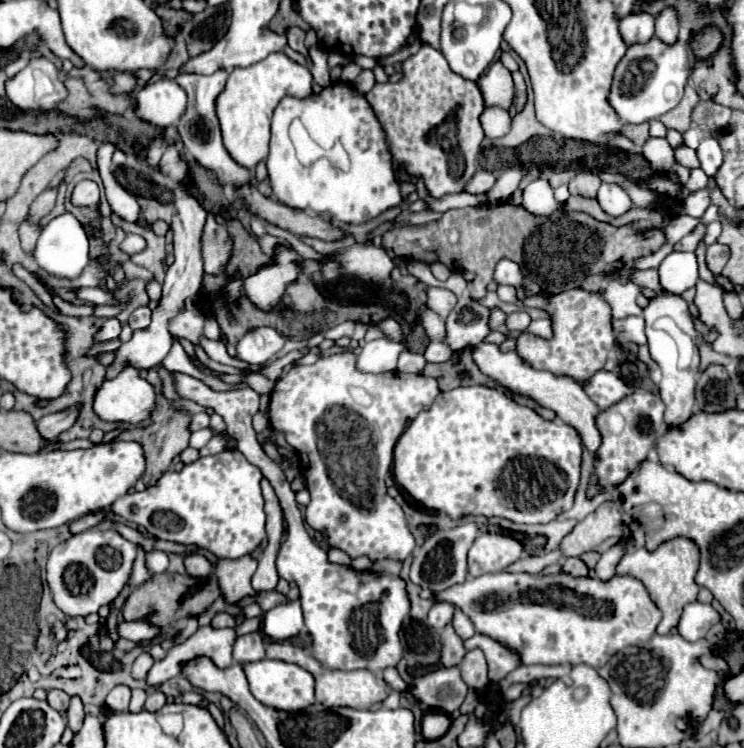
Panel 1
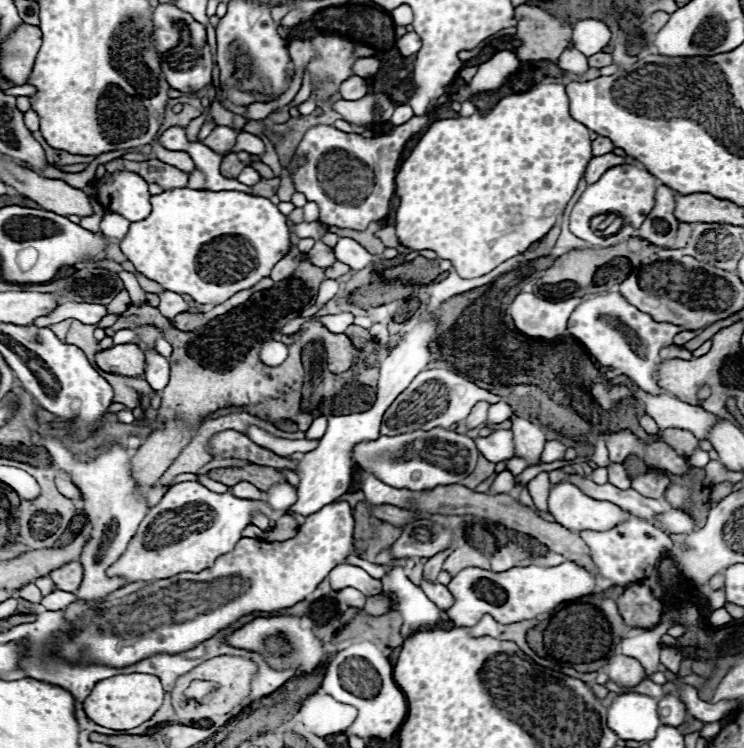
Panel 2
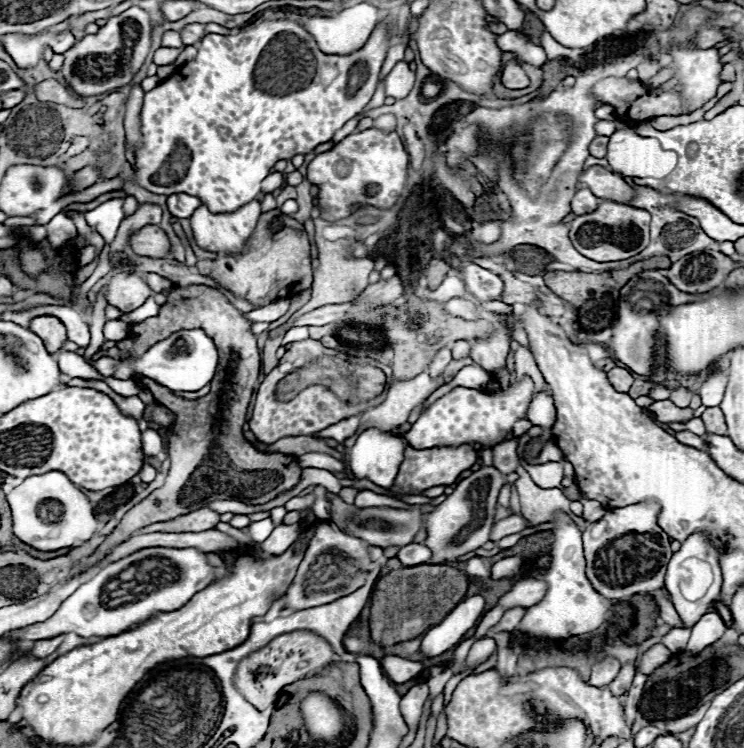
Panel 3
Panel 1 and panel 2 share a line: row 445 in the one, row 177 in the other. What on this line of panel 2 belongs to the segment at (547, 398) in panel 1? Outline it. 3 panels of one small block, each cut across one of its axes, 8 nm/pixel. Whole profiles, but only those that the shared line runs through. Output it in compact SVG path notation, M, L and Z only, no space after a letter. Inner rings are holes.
M604 154L604 156L594 156L588 166L586 166L586 172L584 172L584 180L588 184L594 184L608 168L612 166L618 166L618 164L624 164L624 158L622 156L616 156L616 154Z

